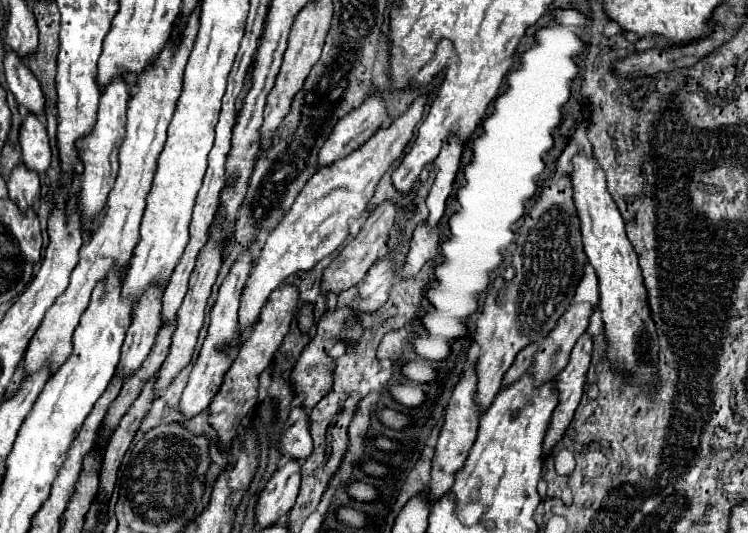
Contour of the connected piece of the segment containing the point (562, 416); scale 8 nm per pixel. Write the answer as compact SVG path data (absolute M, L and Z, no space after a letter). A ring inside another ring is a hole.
M584 332L572 354L568 366L556 376L556 388L558 388L558 406L552 414L546 438L544 438L544 452L550 454L552 446L562 438L564 430L574 418L574 412L578 408L578 402L584 394L584 384L586 384L586 374L590 368L590 358L592 358L592 334Z

